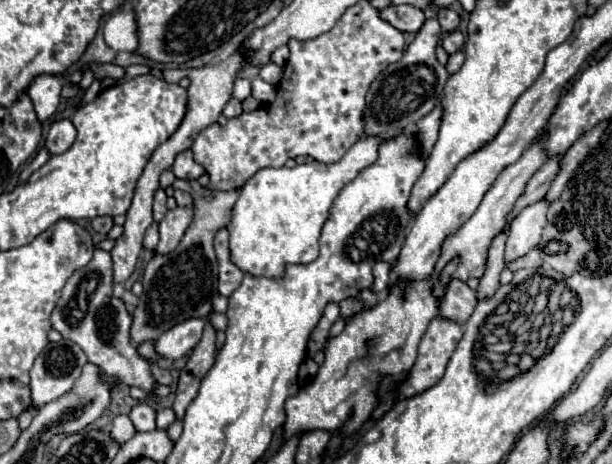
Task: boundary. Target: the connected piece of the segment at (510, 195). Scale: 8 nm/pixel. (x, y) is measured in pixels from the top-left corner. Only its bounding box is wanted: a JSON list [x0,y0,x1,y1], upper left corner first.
[432,142,548,282]

